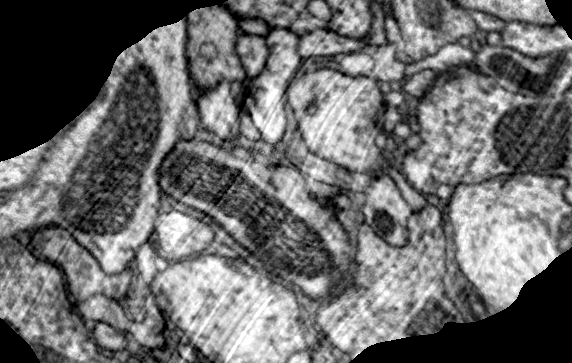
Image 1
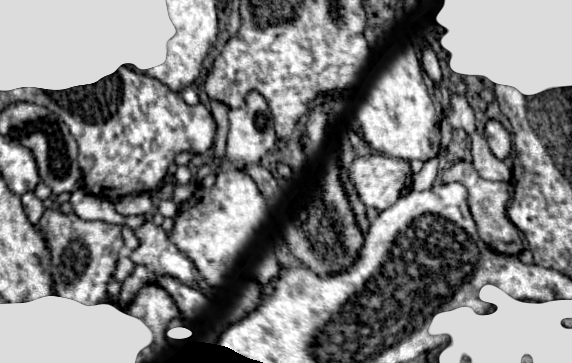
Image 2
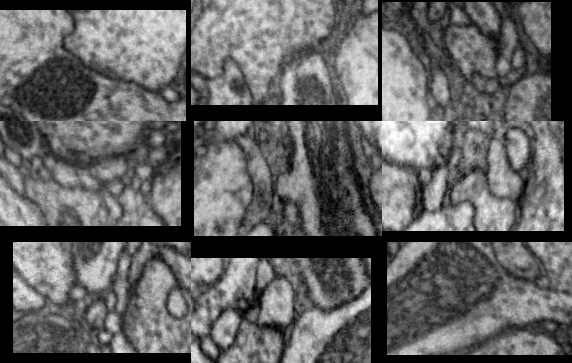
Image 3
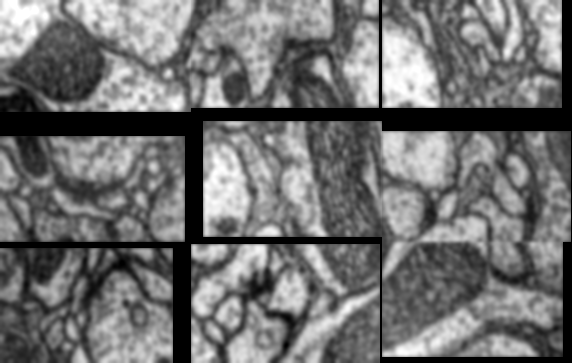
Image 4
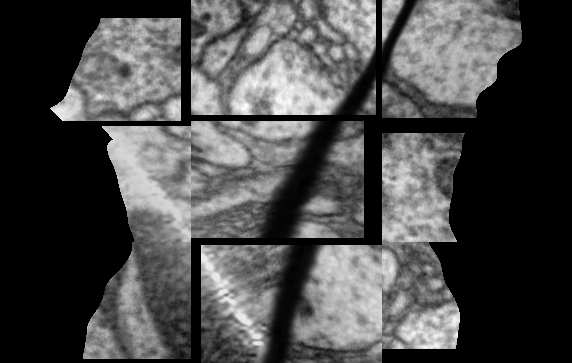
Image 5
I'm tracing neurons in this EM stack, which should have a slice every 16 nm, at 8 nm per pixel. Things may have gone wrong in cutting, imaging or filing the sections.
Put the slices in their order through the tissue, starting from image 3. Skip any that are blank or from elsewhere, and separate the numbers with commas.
3, 2, 1, 4, 5

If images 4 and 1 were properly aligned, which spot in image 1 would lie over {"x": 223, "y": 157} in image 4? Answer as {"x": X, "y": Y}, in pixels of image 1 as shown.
{"x": 356, "y": 155}

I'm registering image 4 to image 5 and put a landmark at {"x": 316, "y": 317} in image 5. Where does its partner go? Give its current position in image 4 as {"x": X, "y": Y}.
{"x": 413, "y": 97}

